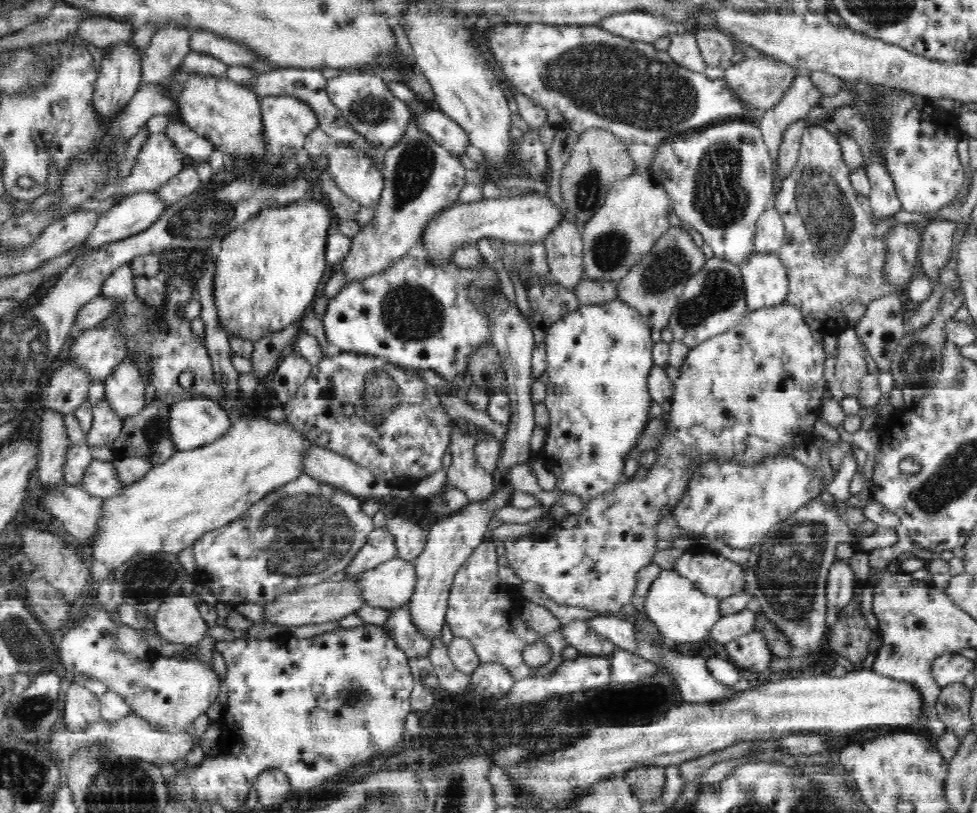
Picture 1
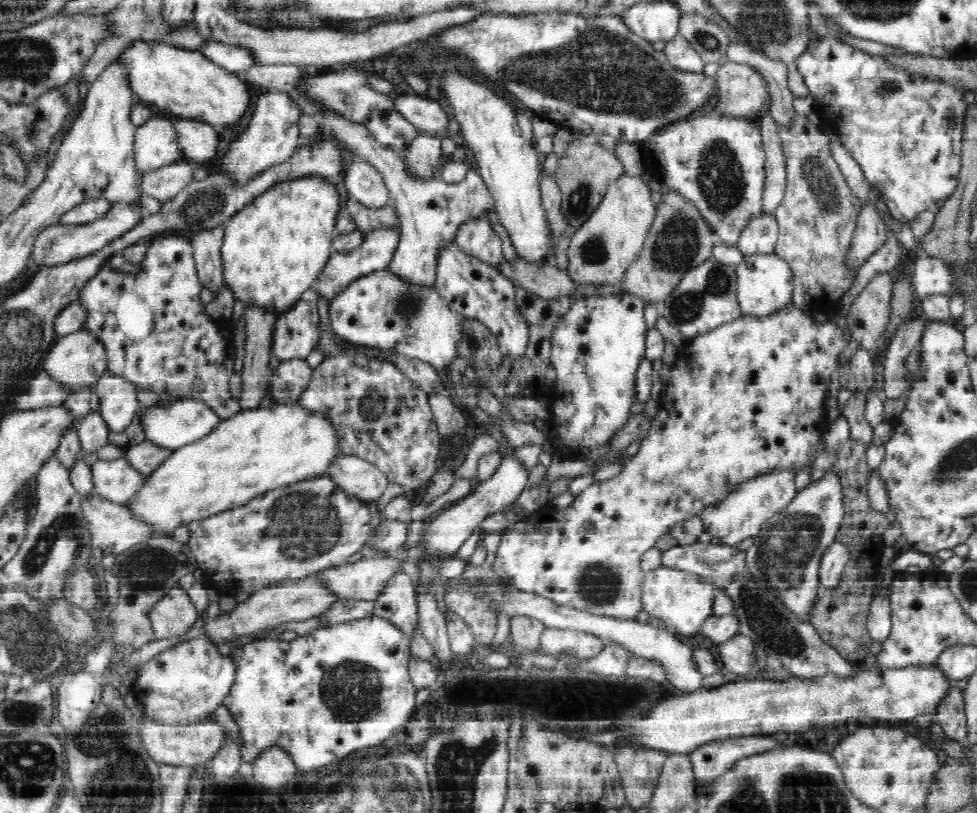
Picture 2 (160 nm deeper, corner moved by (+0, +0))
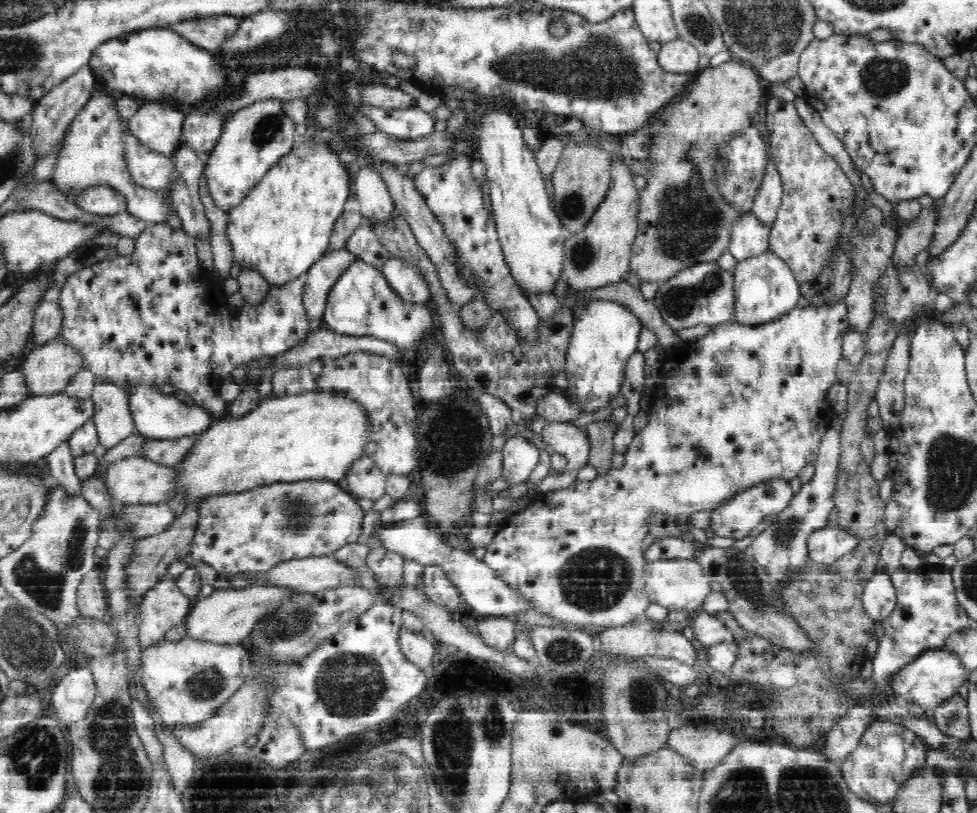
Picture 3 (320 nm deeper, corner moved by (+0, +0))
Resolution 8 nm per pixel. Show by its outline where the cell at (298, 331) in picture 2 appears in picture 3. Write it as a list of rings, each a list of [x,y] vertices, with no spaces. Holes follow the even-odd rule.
[[[151,223],[135,239],[136,248],[134,248],[135,252],[133,254],[130,254],[130,256],[118,256],[115,260],[97,262],[92,266],[81,268],[63,282],[58,295],[58,304],[60,304],[63,316],[61,318],[59,337],[63,338],[70,348],[73,348],[78,354],[83,356],[83,363],[86,368],[90,369],[99,381],[109,381],[124,387],[146,386],[157,389],[158,386],[170,384],[175,389],[180,388],[180,390],[187,392],[196,403],[207,408],[210,414],[226,414],[226,403],[228,402],[220,397],[220,386],[222,386],[224,380],[226,381],[230,378],[230,372],[234,368],[244,367],[247,362],[254,360],[254,358],[262,356],[275,357],[276,355],[286,354],[286,352],[294,350],[294,348],[300,346],[306,340],[310,317],[307,316],[306,307],[303,304],[303,292],[304,288],[306,288],[304,279],[298,278],[294,282],[286,284],[286,286],[280,286],[280,288],[269,286],[269,291],[263,301],[255,305],[245,302],[243,307],[240,307],[237,311],[231,310],[230,306],[226,306],[226,308],[204,308],[204,306],[208,306],[208,292],[206,292],[206,288],[202,284],[202,275],[208,271],[200,266],[194,238],[190,237],[183,228],[174,229],[167,223]]]

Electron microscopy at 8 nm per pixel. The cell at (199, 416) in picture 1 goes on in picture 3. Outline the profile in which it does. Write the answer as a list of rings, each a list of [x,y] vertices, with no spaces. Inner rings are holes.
[[[128,386],[129,409],[135,422],[136,431],[148,439],[192,438],[208,430],[212,424],[210,413],[206,413],[198,403],[189,405],[175,395],[166,395],[154,387]]]

